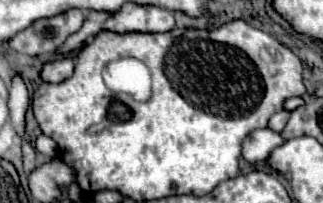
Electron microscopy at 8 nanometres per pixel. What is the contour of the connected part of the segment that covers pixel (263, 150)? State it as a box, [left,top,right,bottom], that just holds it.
[242,127,284,163]

